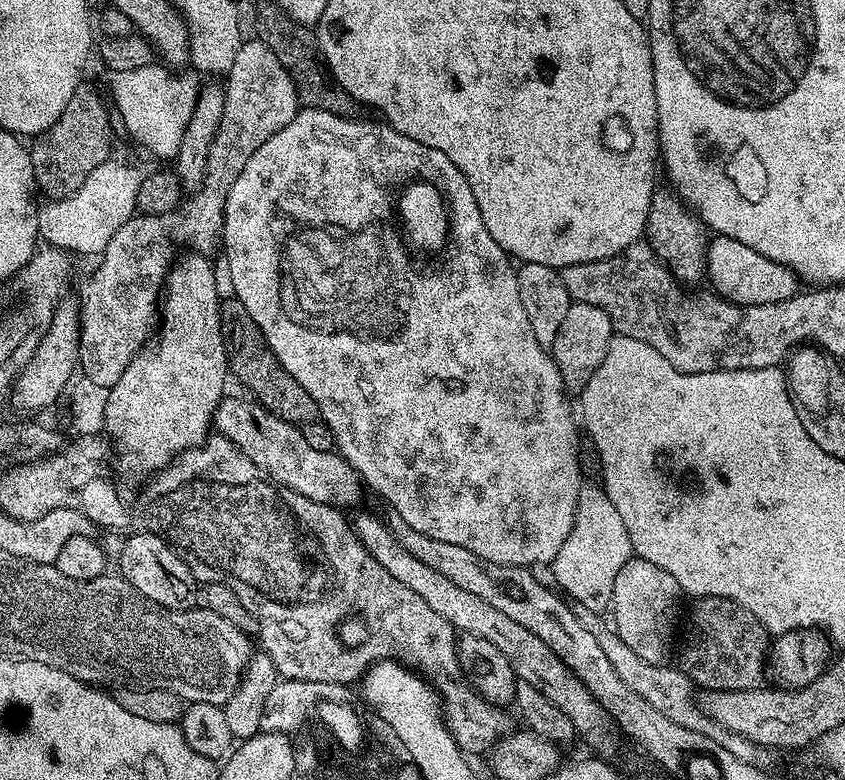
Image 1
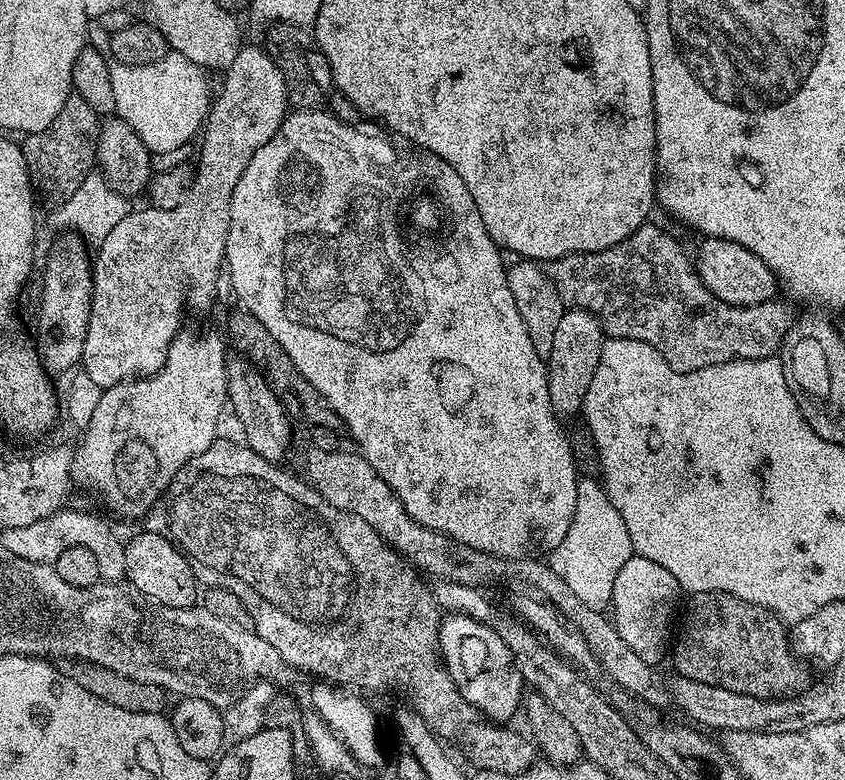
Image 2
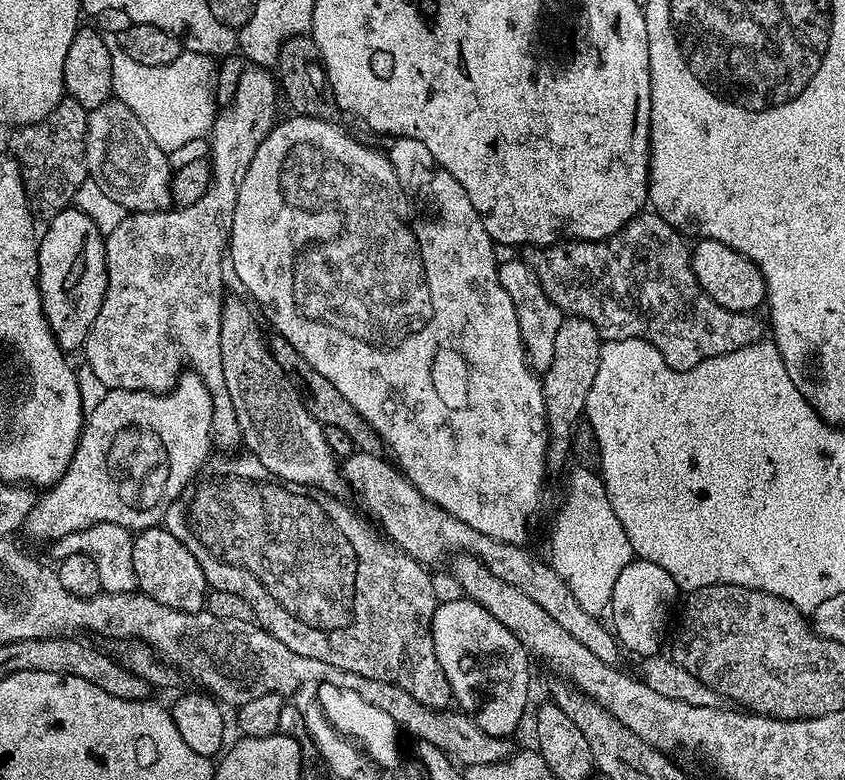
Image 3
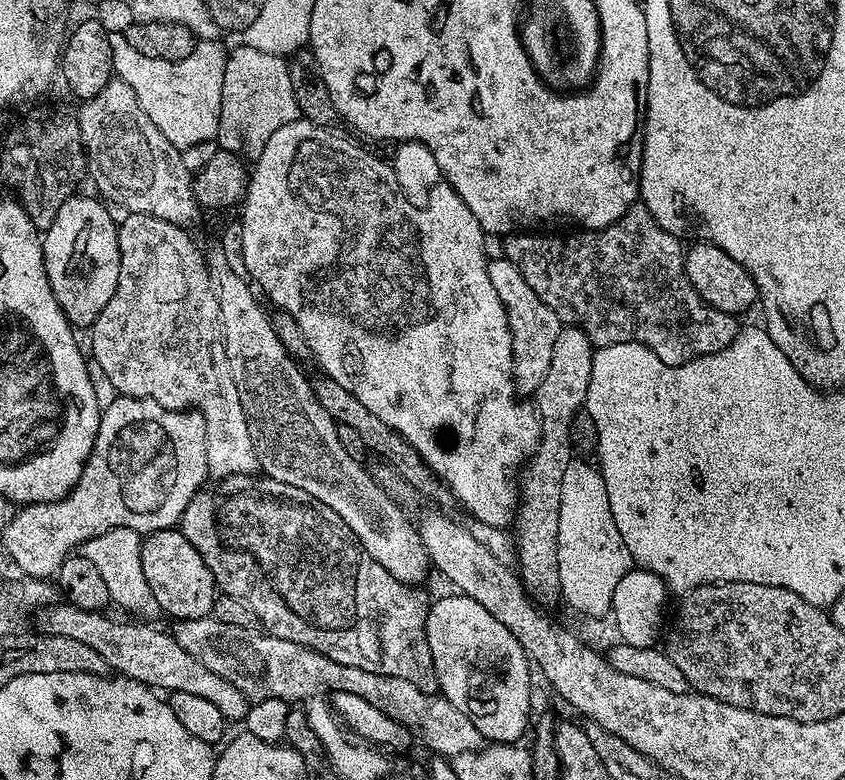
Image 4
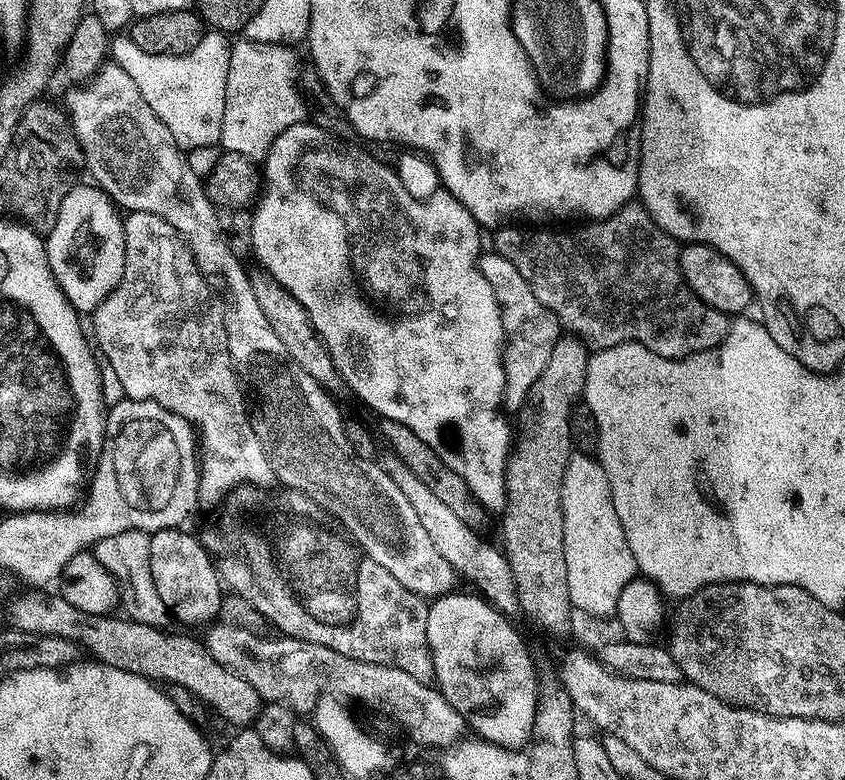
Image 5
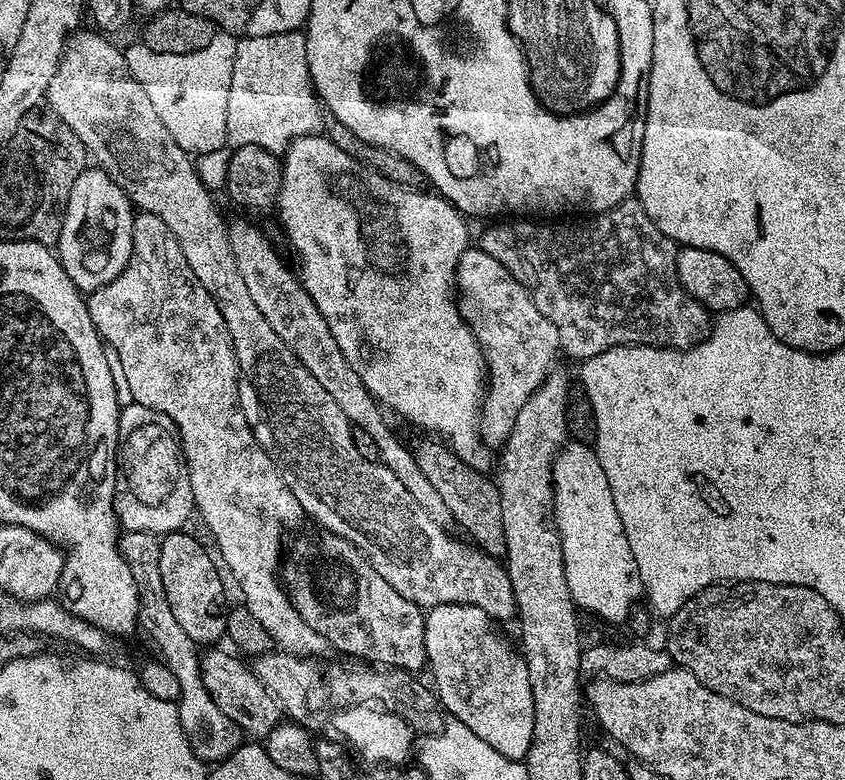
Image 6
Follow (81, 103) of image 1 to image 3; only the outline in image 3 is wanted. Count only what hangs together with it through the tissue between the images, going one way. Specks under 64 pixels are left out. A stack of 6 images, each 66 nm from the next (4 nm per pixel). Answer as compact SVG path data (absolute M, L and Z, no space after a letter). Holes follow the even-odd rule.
M65 95L49 116L13 131L16 133L10 152L16 158L29 205L37 217L51 218L69 207L75 201L76 191L89 179L88 165L84 162L88 113L72 96Z

